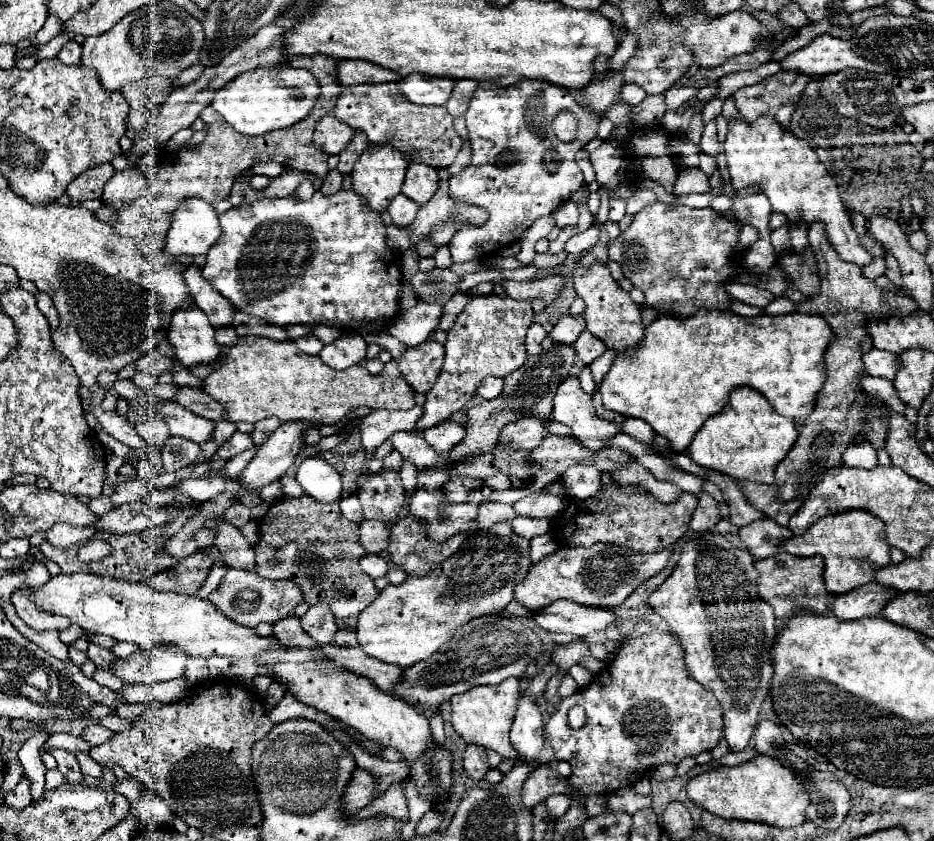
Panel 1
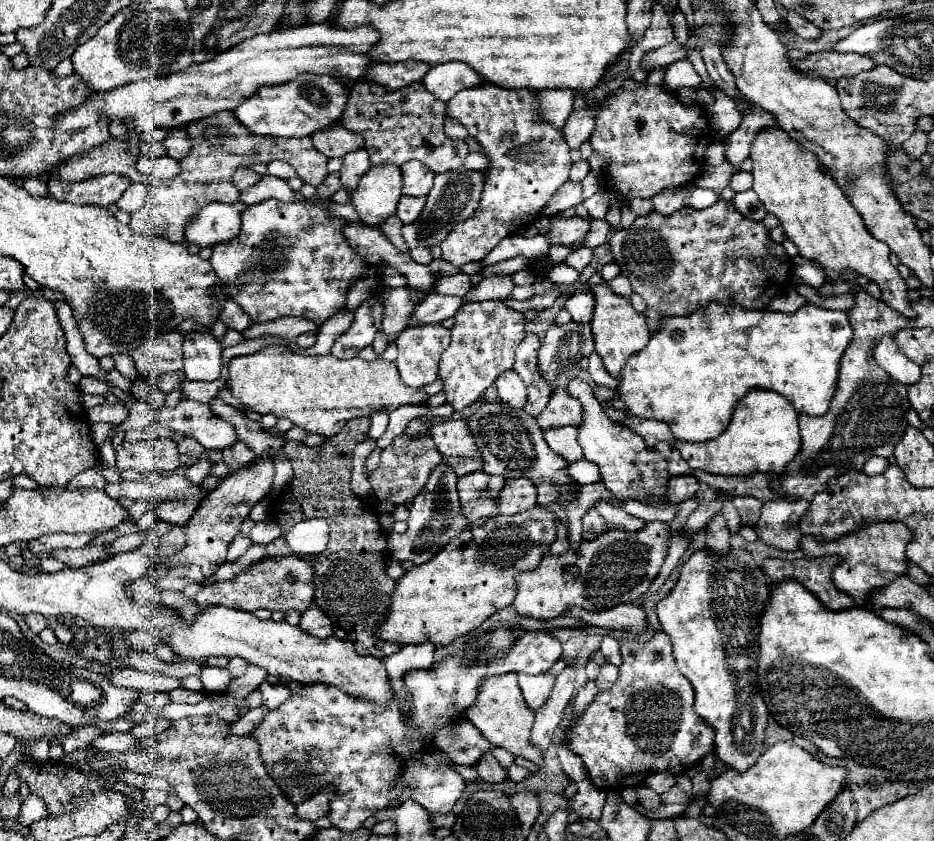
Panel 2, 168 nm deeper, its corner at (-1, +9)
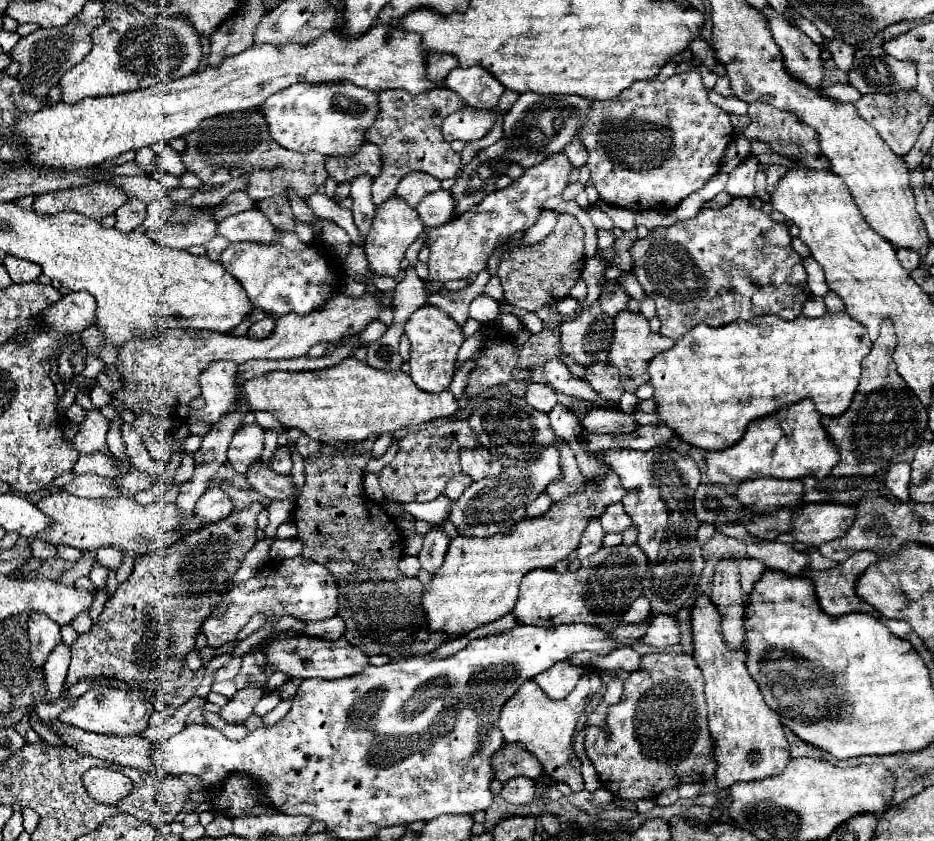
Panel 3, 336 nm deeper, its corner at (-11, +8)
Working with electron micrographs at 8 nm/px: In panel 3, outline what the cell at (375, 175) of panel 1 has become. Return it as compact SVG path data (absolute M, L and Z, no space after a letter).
M390 196L386 202L382 202L376 208L370 232L366 236L366 258L370 264L370 270L380 276L398 276L400 274L400 260L404 258L406 248L418 238L418 234L424 230L424 224L418 220L418 212L406 204L404 198L400 196Z

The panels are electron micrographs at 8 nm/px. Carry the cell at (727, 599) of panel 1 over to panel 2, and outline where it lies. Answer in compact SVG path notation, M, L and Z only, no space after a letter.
M702 549L696 551L682 567L680 579L674 591L656 605L656 613L662 629L670 635L674 645L674 657L680 673L690 679L696 699L694 711L708 721L716 733L716 757L734 771L752 767L760 753L764 753L764 731L768 727L768 709L762 701L756 675L758 659L758 633L760 615L768 601L768 577L756 567L754 559L746 551L730 549L724 555L712 555Z

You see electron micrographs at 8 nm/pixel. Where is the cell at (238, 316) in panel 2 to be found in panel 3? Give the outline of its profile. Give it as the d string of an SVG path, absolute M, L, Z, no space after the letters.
M264 318L264 320L258 320L258 322L254 322L252 326L250 326L250 330L248 330L248 336L250 338L262 338L262 336L266 336L266 334L270 334L272 330L274 330L274 320L270 320L270 318Z

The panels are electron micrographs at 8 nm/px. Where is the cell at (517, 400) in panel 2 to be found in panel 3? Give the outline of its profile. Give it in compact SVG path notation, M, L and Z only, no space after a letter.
M528 382L524 398L532 408L542 412L548 412L548 408L556 404L556 392L548 384L540 384L540 382Z

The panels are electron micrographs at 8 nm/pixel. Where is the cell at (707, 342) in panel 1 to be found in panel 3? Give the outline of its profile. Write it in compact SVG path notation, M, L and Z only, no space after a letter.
M846 312L794 320L766 314L722 328L698 324L648 364L658 404L654 414L684 442L702 450L724 450L742 438L752 420L802 398L812 400L824 416L842 414L858 388L860 362L870 350L866 328Z

